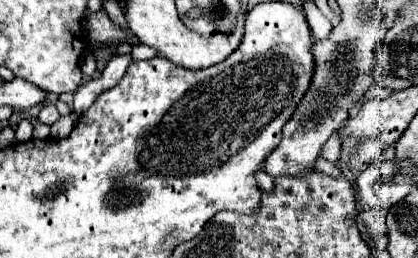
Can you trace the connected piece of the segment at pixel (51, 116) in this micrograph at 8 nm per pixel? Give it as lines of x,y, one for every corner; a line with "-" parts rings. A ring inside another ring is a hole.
48,103
48,105
44,105
42,109
40,109
40,113
38,113
38,119
42,121
42,123
46,123
46,125
52,125
52,123
56,123
58,121
58,109
56,109
56,105
54,103

